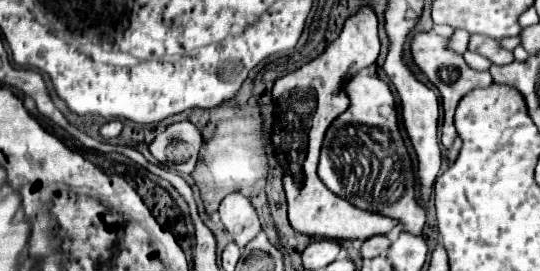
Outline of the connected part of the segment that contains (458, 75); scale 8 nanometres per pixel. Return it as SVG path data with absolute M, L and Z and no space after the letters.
M417 32L411 38L411 58L415 62L415 66L423 72L423 76L441 92L441 102L443 102L443 110L445 110L445 118L443 118L443 134L441 134L441 144L445 148L451 146L451 140L455 138L457 130L453 126L453 114L455 108L459 104L459 100L469 94L475 88L487 88L491 86L491 74L489 72L475 72L471 70L463 56L453 54L451 50L445 50L445 38L433 34L433 32Z

